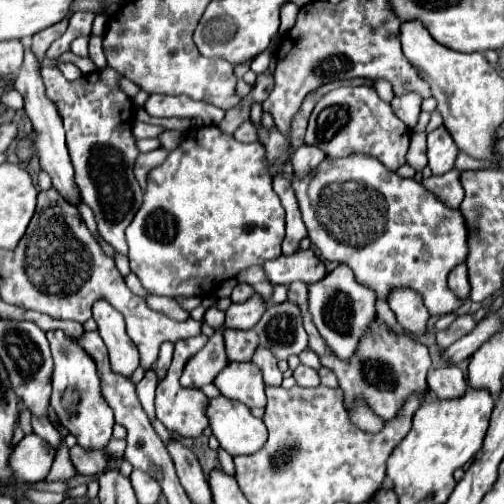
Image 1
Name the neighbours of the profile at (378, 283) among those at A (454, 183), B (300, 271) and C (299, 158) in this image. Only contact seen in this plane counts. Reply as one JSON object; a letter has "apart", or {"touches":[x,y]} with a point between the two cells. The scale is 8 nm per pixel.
{"A":{"touches":[437,197]},"B":{"touches":[318,255]},"C":{"touches":[308,172]}}

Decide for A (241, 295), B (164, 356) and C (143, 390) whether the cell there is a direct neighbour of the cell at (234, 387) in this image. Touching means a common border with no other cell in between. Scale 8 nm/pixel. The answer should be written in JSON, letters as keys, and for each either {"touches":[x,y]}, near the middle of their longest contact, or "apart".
{"A":"apart","B":"apart","C":"apart"}

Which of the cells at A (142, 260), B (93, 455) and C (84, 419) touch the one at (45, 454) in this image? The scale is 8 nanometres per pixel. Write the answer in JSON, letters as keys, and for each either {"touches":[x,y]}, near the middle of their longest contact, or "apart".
{"A":"apart","B":"apart","C":"apart"}

